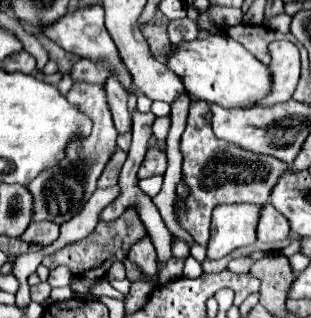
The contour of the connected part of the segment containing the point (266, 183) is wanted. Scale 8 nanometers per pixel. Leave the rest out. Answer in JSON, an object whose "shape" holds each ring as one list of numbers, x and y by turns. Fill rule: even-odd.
{"shape":[[191,100,187,128,181,138,181,152,183,152,183,180,189,188,189,196,181,198,175,196,175,218,183,230,191,234,191,238,205,246,209,240,209,222,211,212,215,206,223,202,257,202,265,204,277,180,289,170,289,166,275,156,247,152,227,140,221,140,211,130,211,110,209,102,205,100],[179,204,185,208,181,210]]}

